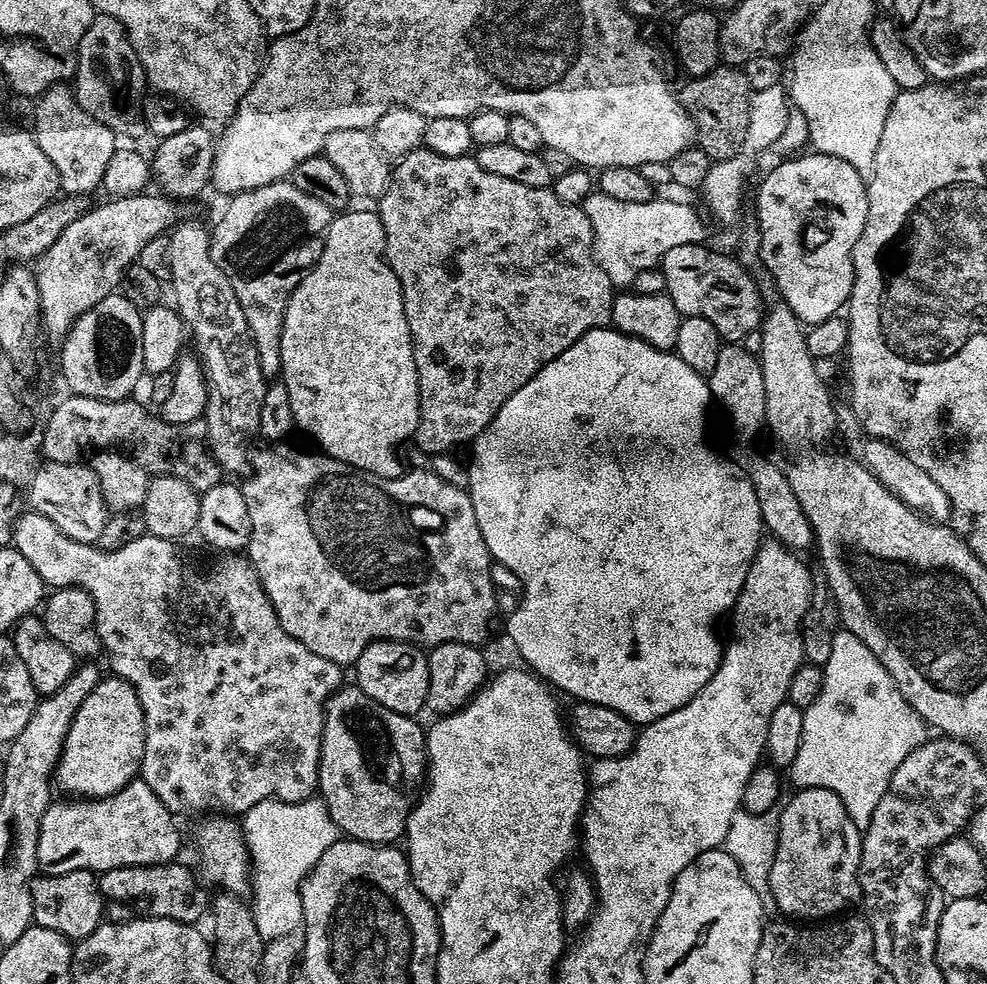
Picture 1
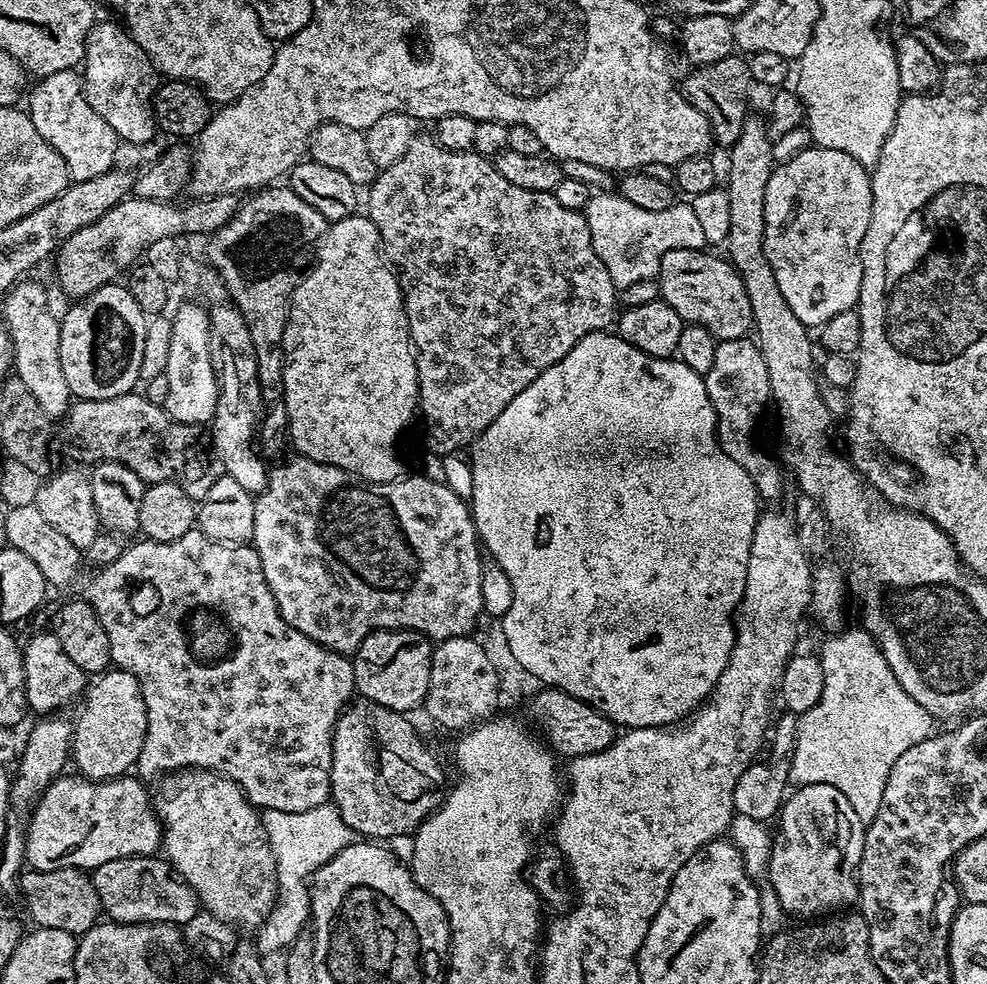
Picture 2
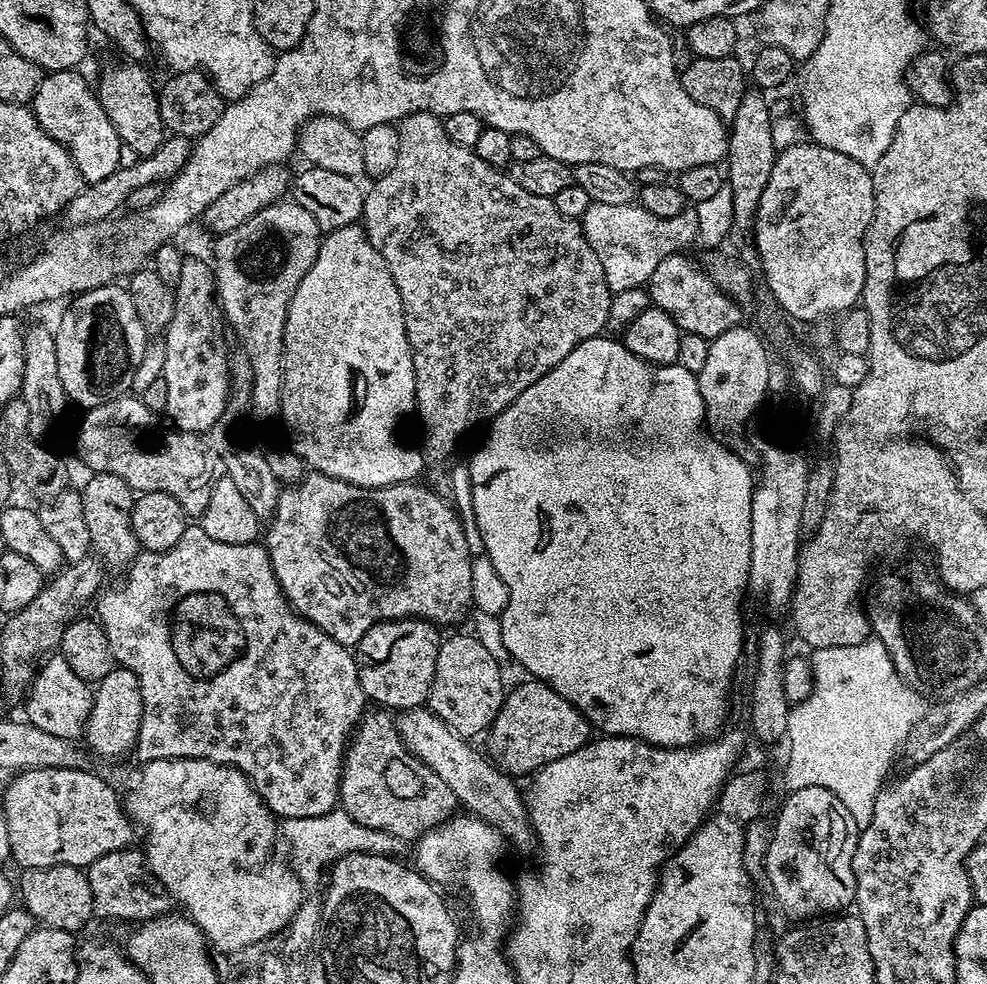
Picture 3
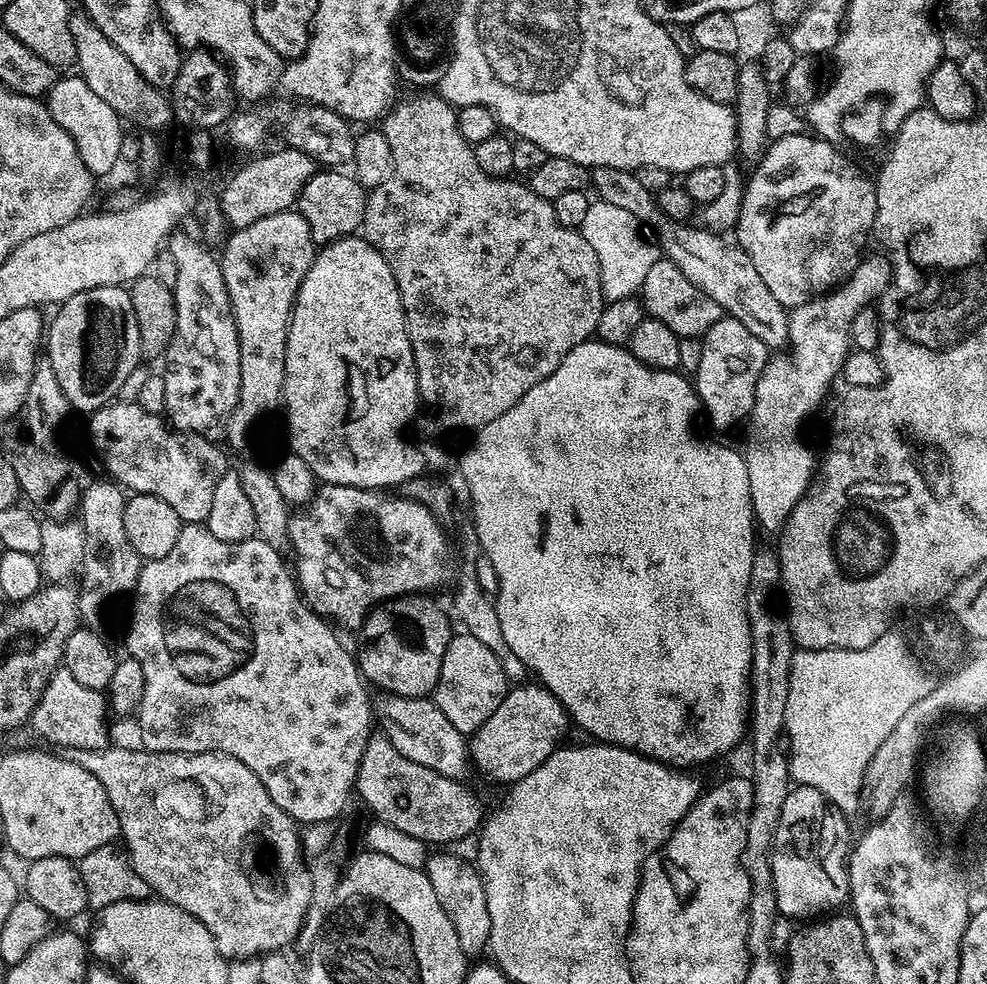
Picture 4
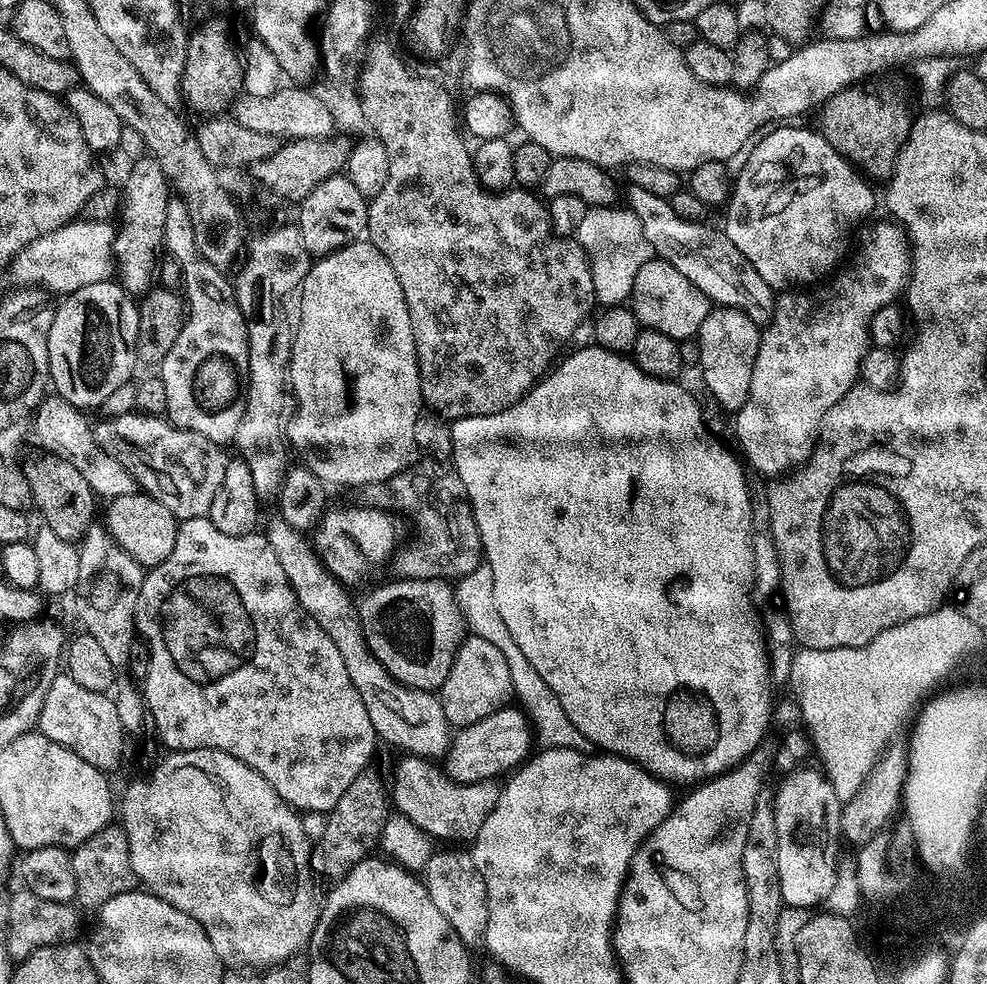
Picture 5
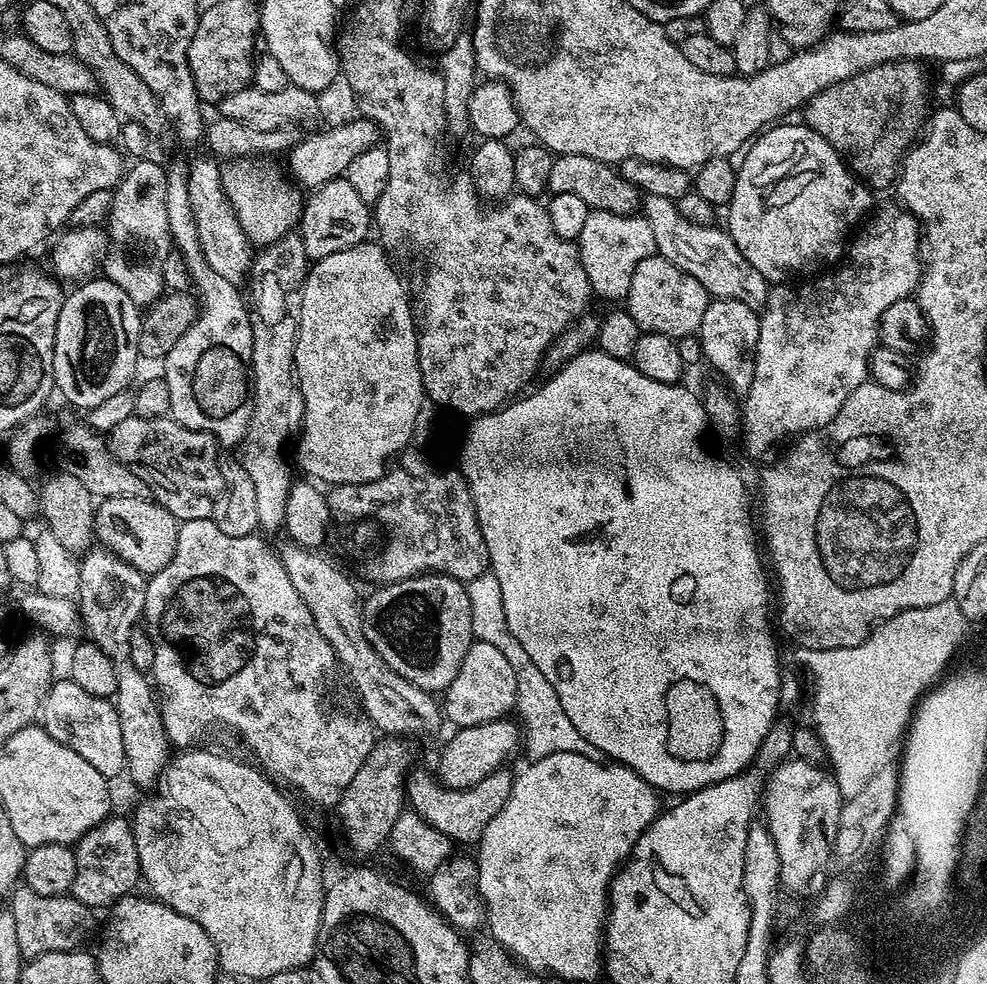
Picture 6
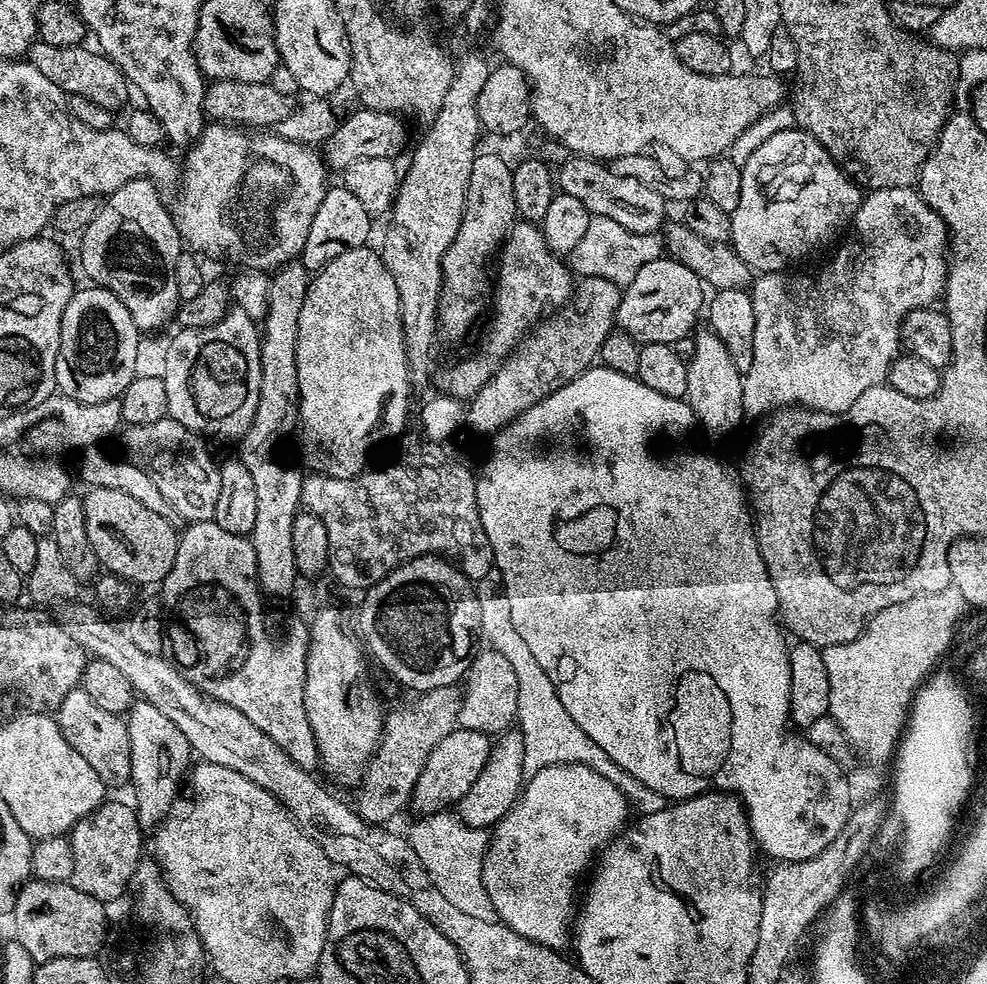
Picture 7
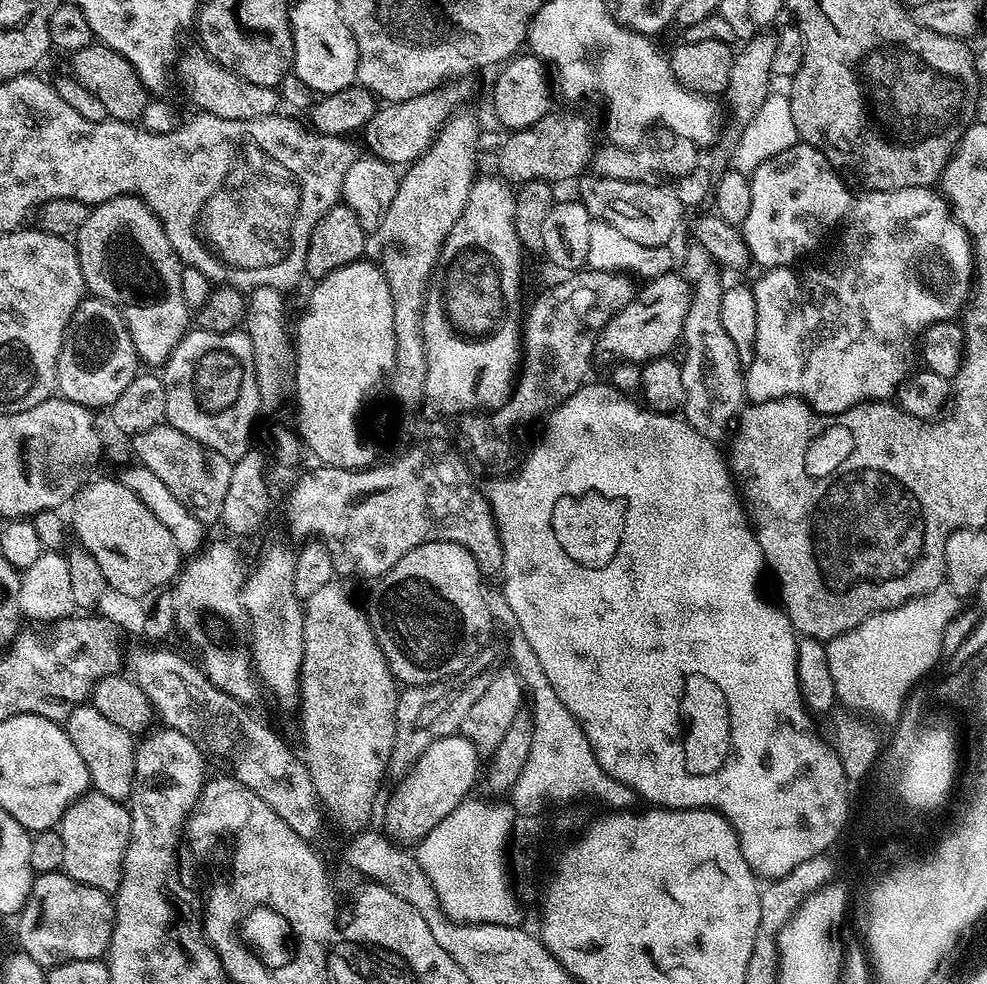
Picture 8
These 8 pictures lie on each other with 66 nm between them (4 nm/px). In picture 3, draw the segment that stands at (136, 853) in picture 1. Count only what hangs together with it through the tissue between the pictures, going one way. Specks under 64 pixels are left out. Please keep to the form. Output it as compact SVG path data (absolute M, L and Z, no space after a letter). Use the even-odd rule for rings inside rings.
M25 768L13 776L16 777L4 792L2 820L8 826L12 860L20 863L21 869L46 866L87 869L102 854L133 843L134 825L124 811L121 793L92 770Z

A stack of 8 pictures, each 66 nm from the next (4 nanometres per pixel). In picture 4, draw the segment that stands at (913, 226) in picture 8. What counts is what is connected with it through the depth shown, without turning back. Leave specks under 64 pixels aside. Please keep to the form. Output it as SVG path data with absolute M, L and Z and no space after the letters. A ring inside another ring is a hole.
M865 255L861 259L860 265L852 271L851 276L844 281L843 284L839 285L835 290L829 291L827 295L821 294L813 299L805 302L805 304L800 304L797 308L791 309L790 315L788 317L789 326L789 336L788 343L786 345L787 351L792 351L789 356L778 356L782 354L776 354L769 359L768 364L762 370L762 374L758 380L758 386L756 387L756 397L754 398L754 406L752 407L752 415L748 417L746 421L746 427L748 427L748 436L752 439L752 445L748 449L743 449L742 455L744 461L746 462L746 474L750 474L750 498L752 499L752 515L754 517L755 523L760 524L768 532L779 533L785 522L790 518L790 514L794 510L794 506L798 506L798 502L804 497L804 493L808 491L813 479L814 473L818 468L817 457L812 457L812 452L799 440L800 436L800 423L823 402L828 396L828 391L832 388L832 383L838 380L838 377L843 373L844 370L844 360L848 357L850 349L853 347L851 338L851 324L854 322L855 315L858 314L863 308L869 307L873 302L879 301L881 294L888 289L888 281L890 279L890 264L887 259L879 260L876 256Z

